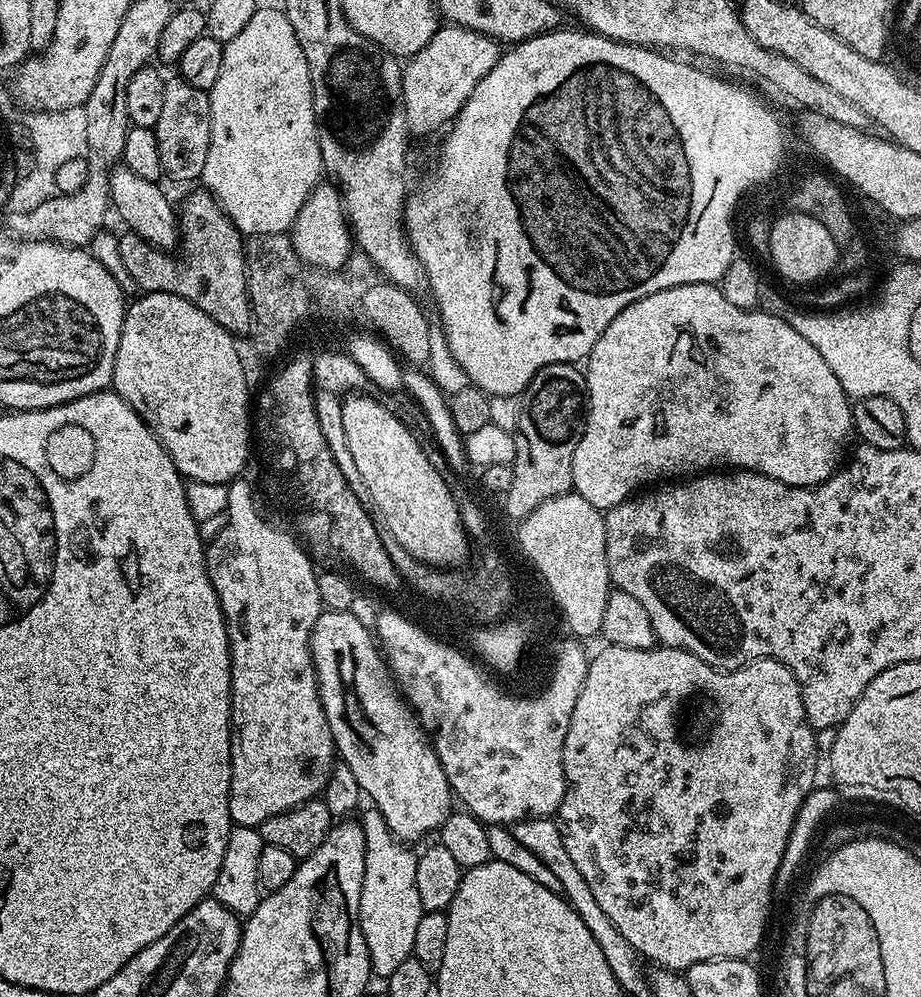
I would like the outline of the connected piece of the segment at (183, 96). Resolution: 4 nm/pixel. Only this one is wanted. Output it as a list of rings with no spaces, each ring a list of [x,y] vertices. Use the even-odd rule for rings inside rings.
[[[179,76],[169,77],[164,84],[165,103],[154,129],[164,176],[174,182],[198,180],[205,173],[206,156],[212,140],[210,94],[203,88],[190,86]]]

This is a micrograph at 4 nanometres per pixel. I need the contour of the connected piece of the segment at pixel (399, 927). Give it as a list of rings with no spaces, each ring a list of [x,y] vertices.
[[[373,807],[362,816],[366,838],[366,866],[362,874],[360,895],[360,929],[366,938],[373,977],[386,978],[394,974],[400,963],[413,959],[414,934],[418,918],[425,910],[418,898],[418,881],[414,878],[417,853],[411,852],[405,841],[398,839],[386,826],[386,818]]]

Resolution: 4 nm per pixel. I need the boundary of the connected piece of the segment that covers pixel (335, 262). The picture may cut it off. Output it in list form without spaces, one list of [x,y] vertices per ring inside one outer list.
[[[321,182],[312,189],[308,200],[298,210],[292,223],[290,237],[294,250],[305,264],[317,269],[340,270],[354,252],[354,237],[350,231],[348,217],[344,214],[344,199],[332,182]]]

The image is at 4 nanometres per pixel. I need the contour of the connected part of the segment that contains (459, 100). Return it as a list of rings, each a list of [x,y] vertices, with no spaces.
[[[456,25],[439,27],[434,38],[402,68],[402,102],[409,133],[428,136],[456,119],[482,78],[500,61],[501,45],[480,32]]]

